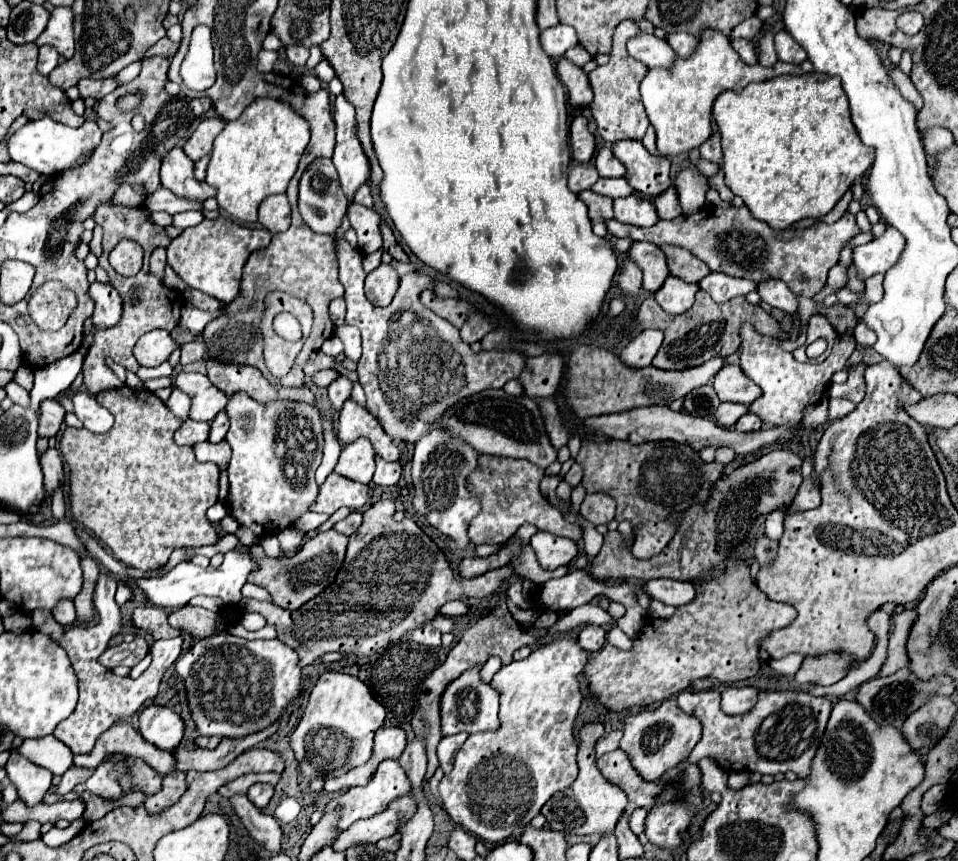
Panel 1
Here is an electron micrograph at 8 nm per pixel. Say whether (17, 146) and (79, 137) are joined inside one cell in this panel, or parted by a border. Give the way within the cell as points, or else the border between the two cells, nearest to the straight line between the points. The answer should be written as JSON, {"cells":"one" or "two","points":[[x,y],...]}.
{"cells":"one","points":[[48,141]]}

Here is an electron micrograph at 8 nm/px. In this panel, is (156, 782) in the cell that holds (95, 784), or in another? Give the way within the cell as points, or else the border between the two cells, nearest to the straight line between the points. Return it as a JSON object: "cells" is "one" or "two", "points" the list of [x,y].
{"cells":"two","points":[[126,791],[121,787],[121,784],[118,782],[118,780],[121,779],[121,777],[124,774],[128,774],[127,764]]}

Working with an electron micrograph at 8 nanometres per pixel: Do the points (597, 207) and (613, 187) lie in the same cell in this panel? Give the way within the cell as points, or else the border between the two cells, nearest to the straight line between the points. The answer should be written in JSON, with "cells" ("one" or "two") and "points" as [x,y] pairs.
{"cells":"two","points":[[592,189],[592,192],[596,192],[596,194],[601,194],[602,196],[609,196],[613,199]]}

